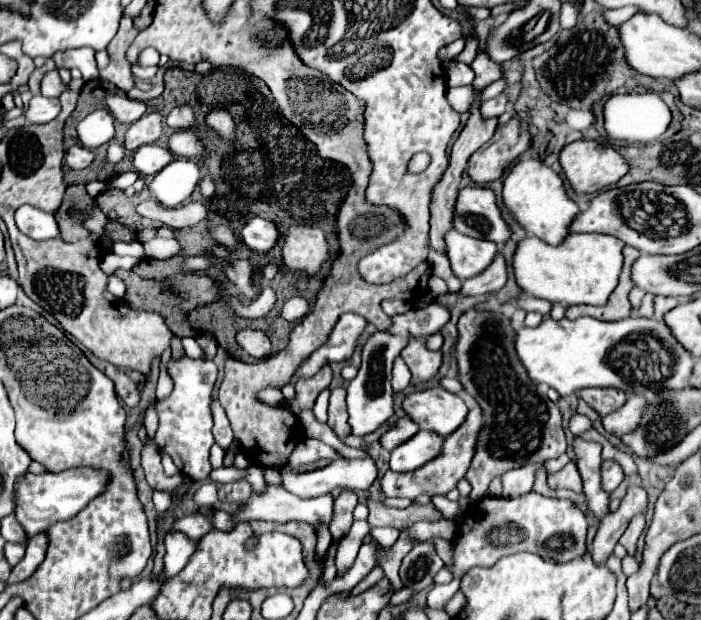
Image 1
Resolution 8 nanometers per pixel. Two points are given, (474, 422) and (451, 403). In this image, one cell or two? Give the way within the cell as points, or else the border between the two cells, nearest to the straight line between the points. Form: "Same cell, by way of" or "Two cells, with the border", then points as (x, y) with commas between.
Two cells, with the border (445, 438), (455, 433), (456, 429), (462, 426), (462, 423), (464, 423), (468, 416), (469, 408), (458, 394)

